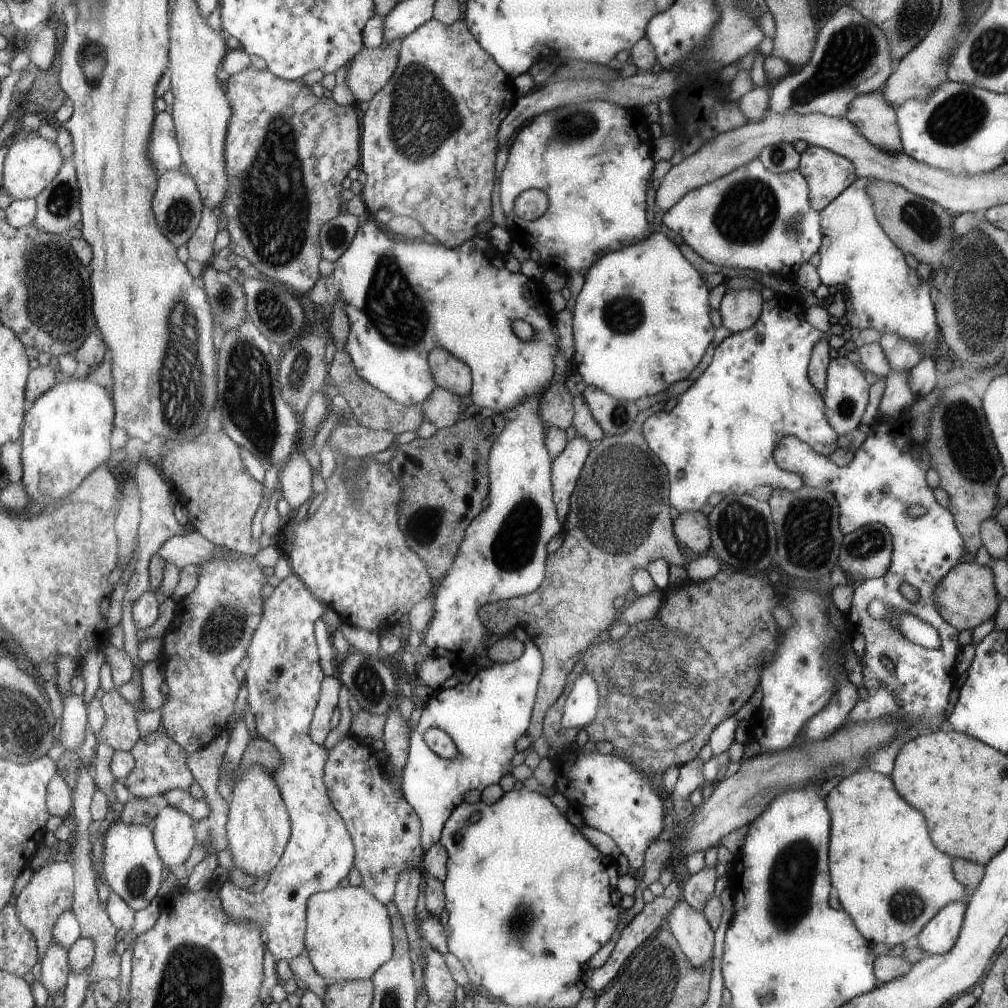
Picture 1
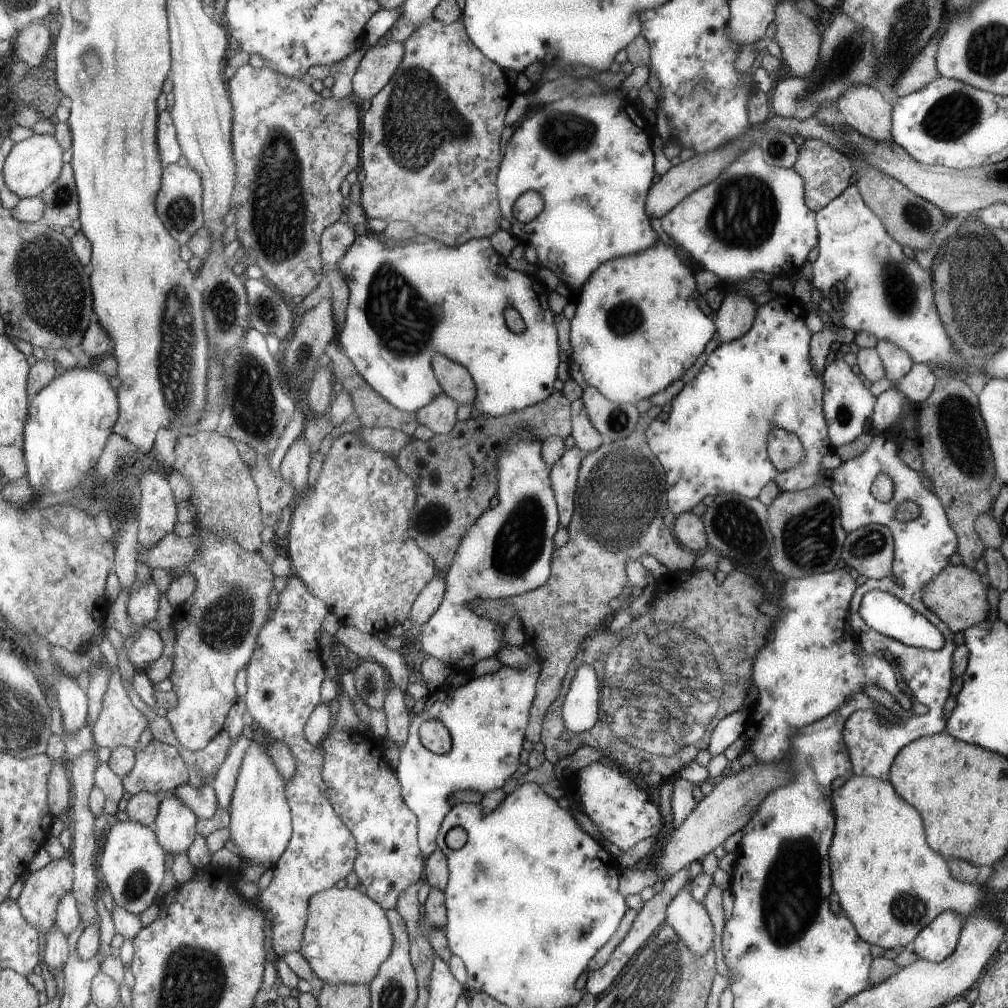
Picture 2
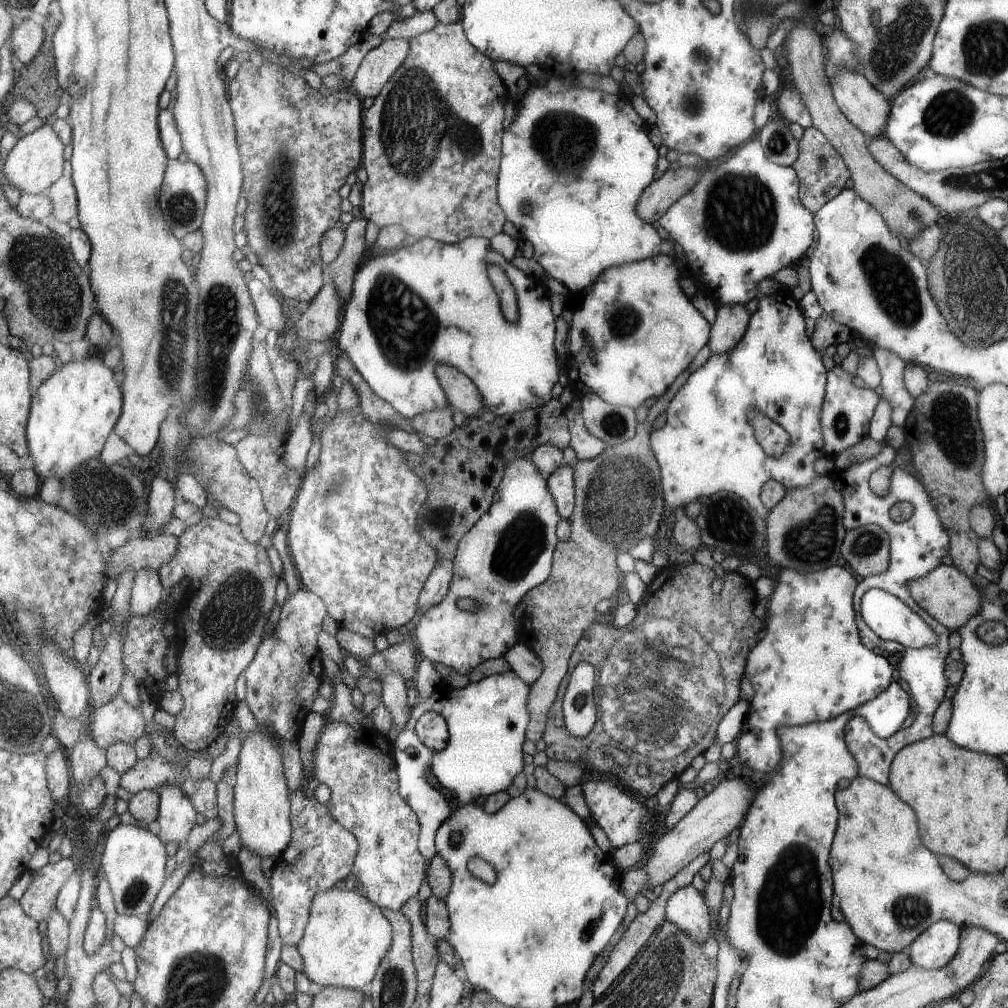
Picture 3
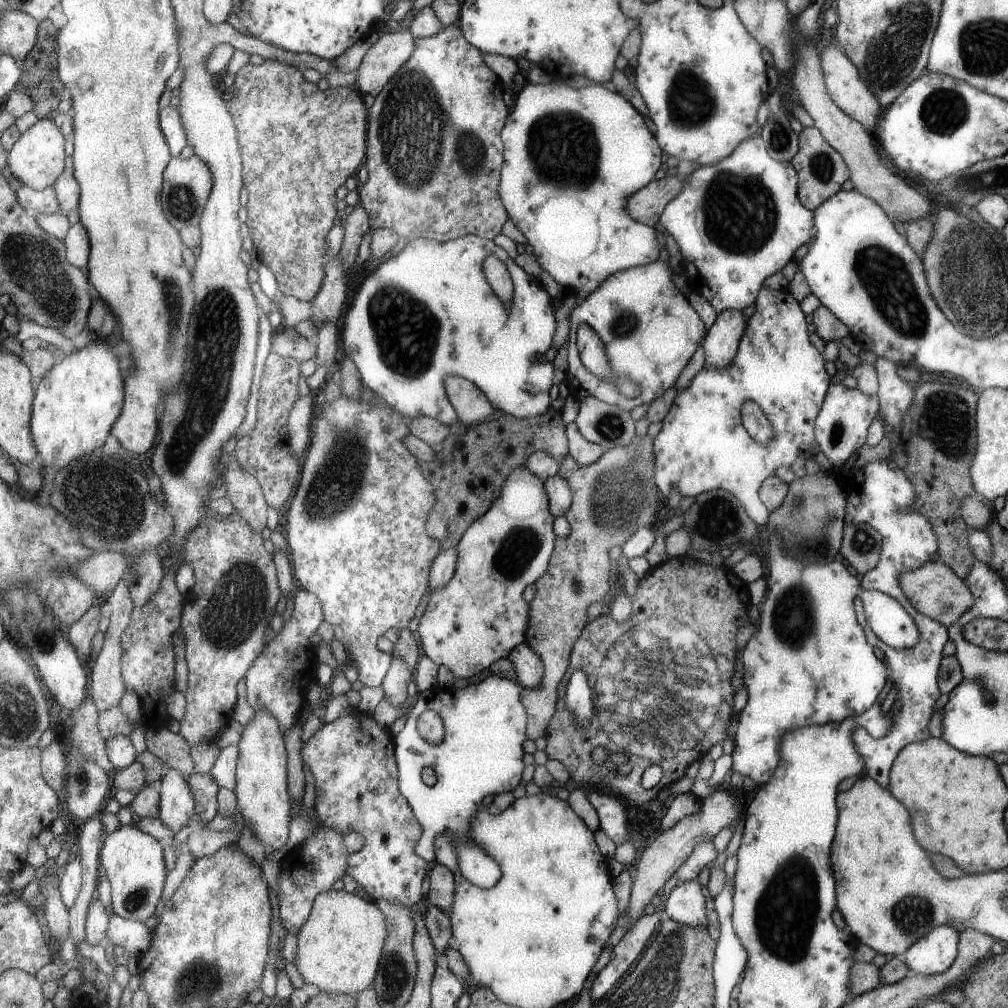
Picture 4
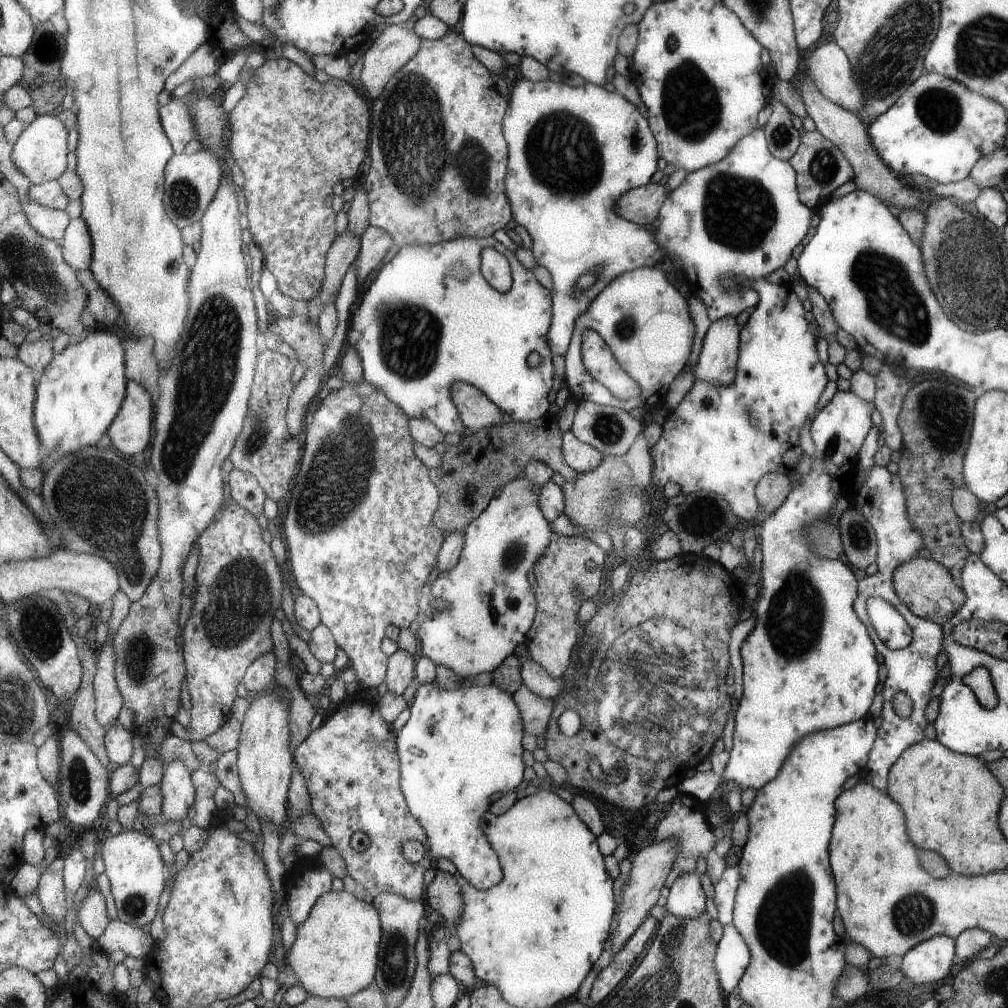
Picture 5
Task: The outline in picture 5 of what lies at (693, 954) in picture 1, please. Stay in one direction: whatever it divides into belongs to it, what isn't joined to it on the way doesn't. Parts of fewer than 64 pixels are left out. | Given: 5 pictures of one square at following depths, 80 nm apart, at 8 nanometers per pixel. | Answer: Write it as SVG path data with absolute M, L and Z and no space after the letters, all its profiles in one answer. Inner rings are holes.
M685 873L668 887L665 910L669 915L684 919L698 919L705 915L705 894L698 874Z

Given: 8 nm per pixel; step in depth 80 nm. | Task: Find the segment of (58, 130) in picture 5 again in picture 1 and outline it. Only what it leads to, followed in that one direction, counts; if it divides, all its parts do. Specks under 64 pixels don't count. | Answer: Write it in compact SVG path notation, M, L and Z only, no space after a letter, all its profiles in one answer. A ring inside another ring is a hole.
M39 135L10 143L4 162L4 186L9 190L13 201L37 199L43 190L55 180L66 159L55 141L45 140Z

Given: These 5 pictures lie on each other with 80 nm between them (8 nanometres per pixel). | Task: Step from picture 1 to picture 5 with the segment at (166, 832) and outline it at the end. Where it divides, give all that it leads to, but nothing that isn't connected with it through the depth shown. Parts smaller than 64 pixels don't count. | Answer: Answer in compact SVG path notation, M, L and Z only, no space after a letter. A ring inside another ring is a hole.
M175 760L167 764L159 782L162 819L181 822L189 807L194 804L194 786L190 774L184 762Z

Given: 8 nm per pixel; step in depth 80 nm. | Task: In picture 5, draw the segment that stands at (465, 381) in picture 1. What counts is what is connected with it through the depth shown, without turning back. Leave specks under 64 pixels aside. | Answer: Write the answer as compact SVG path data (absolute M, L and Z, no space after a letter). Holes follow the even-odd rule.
M457 381L450 388L450 397L458 409L465 432L486 429L505 420L502 410L495 406L477 387Z

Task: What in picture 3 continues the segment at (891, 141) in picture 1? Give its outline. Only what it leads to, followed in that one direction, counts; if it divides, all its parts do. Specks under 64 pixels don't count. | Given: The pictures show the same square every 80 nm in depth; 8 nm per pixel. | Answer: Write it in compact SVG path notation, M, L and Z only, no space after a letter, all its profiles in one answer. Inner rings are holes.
M840 69L836 76L829 81L829 84L834 102L837 104L839 111L846 116L848 122L857 127L868 139L880 137L884 134L890 115L889 102L859 72L849 73Z

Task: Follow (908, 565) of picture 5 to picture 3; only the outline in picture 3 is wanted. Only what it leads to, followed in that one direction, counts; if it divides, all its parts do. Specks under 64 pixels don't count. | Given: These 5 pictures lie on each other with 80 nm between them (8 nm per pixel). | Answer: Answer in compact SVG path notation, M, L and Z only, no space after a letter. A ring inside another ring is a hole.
M939 565L927 573L925 577L919 577L908 582L908 589L912 597L915 598L915 602L930 617L933 617L941 626L948 628L950 631L956 631L965 625L971 617L979 614L982 608L979 590L971 582L971 578L953 565Z

